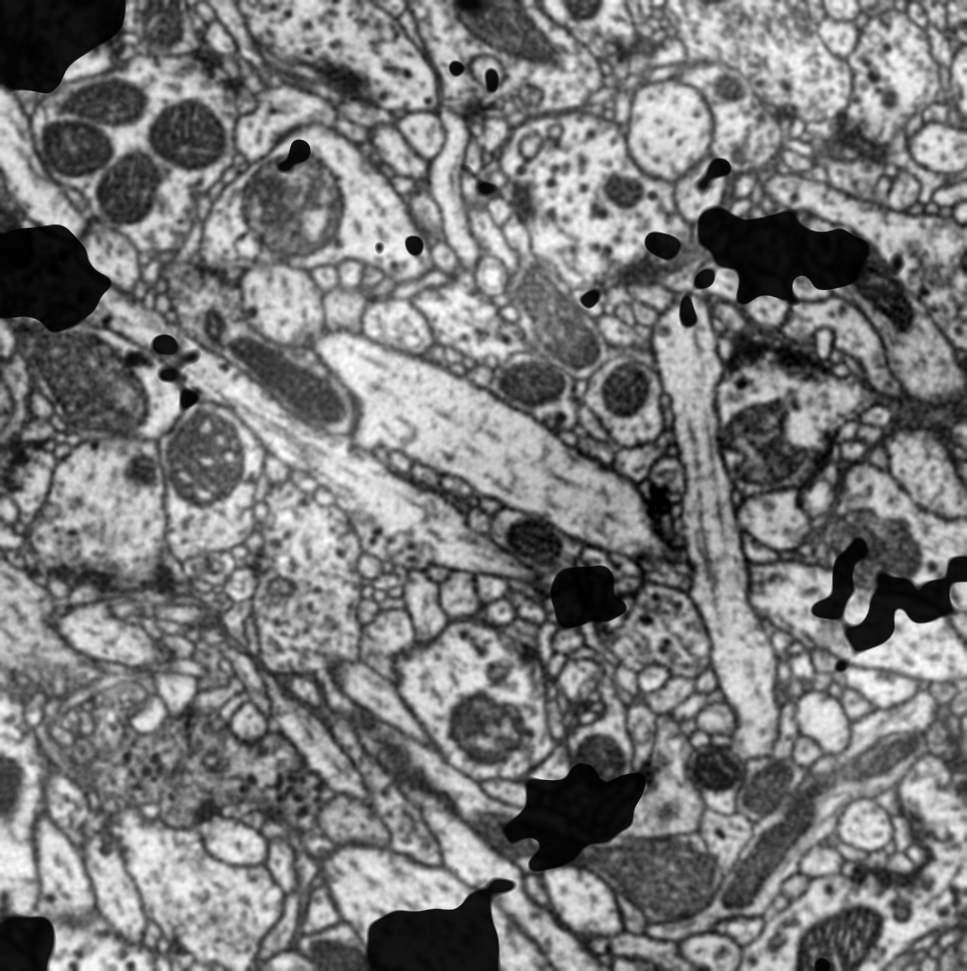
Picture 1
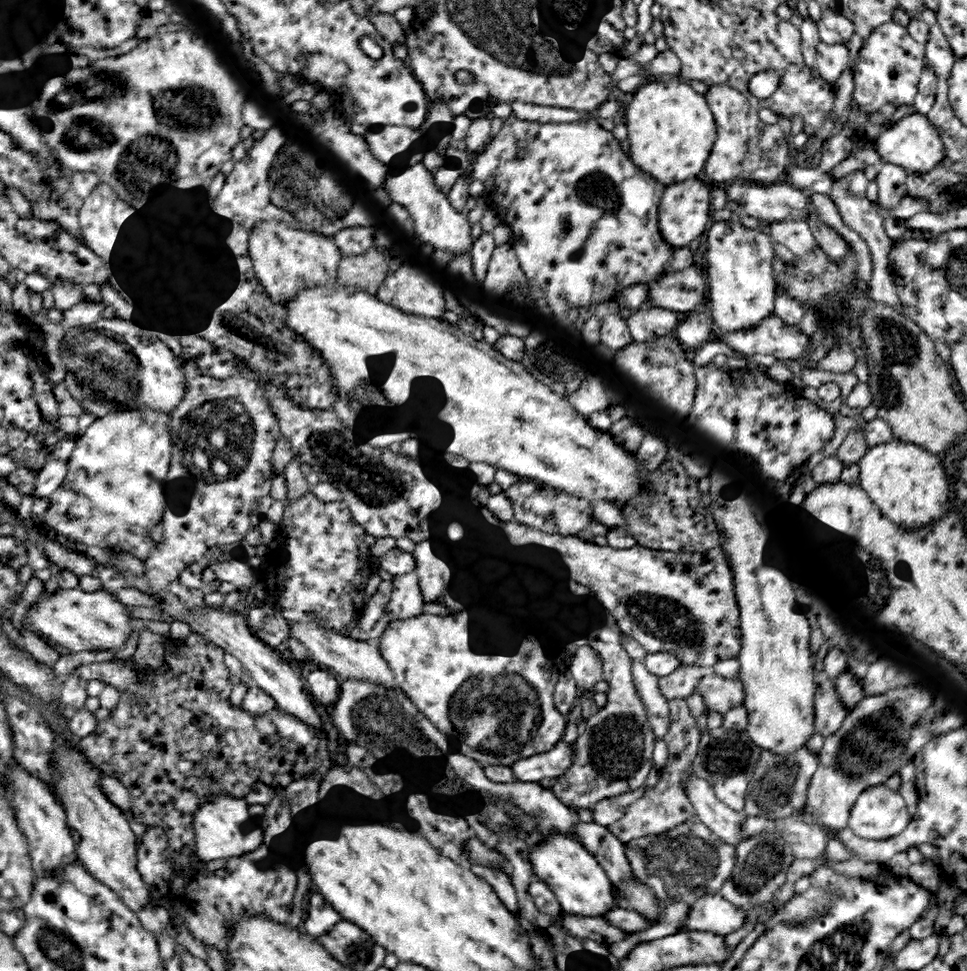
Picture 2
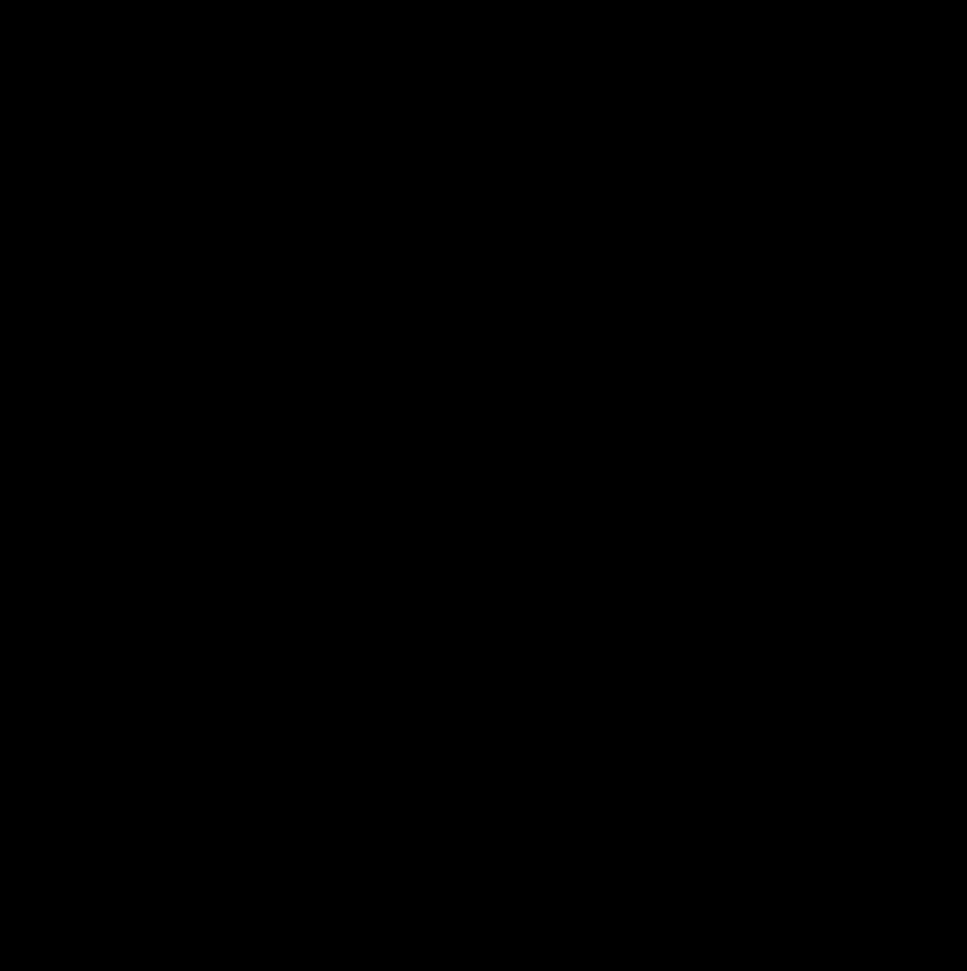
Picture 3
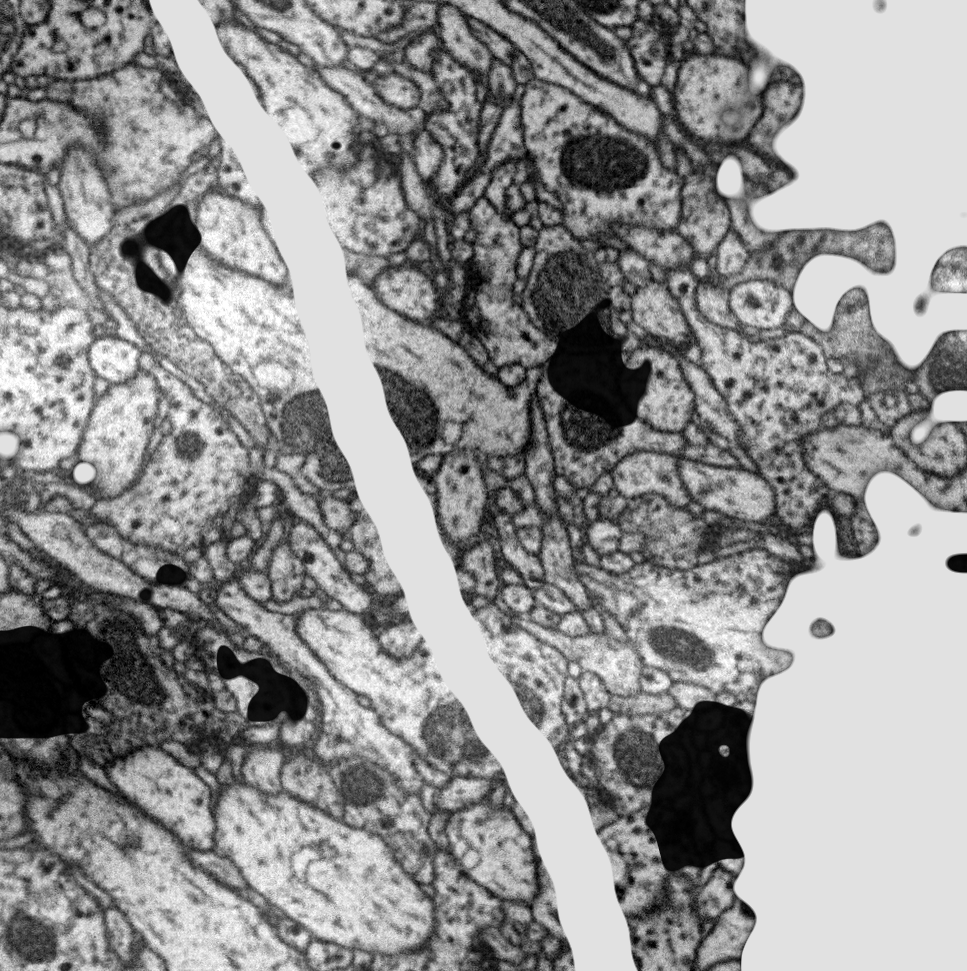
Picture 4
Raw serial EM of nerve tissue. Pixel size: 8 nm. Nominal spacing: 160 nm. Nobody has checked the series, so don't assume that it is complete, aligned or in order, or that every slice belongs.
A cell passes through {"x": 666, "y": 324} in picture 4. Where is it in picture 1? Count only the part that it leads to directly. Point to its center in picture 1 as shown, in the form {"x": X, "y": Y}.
{"x": 684, "y": 346}

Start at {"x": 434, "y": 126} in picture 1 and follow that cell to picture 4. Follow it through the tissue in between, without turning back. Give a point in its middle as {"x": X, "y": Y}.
{"x": 395, "y": 90}

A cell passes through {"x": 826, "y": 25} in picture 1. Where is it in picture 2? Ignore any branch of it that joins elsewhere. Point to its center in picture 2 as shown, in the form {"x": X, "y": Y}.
{"x": 831, "y": 60}

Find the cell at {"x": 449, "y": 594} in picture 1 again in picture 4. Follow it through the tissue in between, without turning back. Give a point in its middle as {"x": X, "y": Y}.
{"x": 399, "y": 640}

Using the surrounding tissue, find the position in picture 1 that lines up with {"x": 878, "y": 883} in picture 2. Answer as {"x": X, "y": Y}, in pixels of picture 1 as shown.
{"x": 870, "y": 892}

